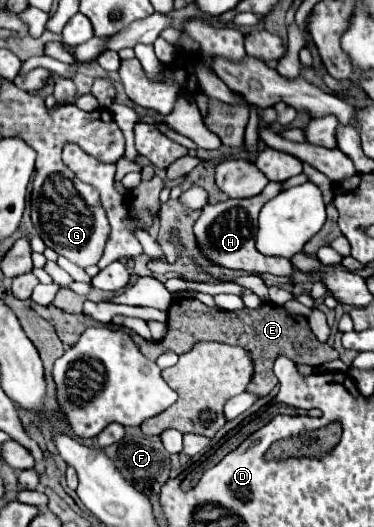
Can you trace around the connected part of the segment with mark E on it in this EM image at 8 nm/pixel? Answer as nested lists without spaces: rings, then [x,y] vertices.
[[[176,299],[168,309],[168,333],[160,343],[146,341],[132,333],[134,343],[142,351],[146,359],[158,359],[160,351],[176,351],[178,355],[190,351],[198,341],[220,341],[230,345],[248,347],[250,355],[254,355],[254,375],[248,383],[248,391],[256,393],[260,397],[268,395],[276,387],[276,375],[272,371],[272,365],[276,357],[286,355],[294,363],[320,367],[322,363],[338,359],[338,351],[330,347],[328,343],[320,343],[314,333],[310,331],[306,317],[290,315],[282,306],[271,302],[264,302],[258,309],[243,308],[235,311],[220,311],[214,307],[208,307],[196,299]]]

